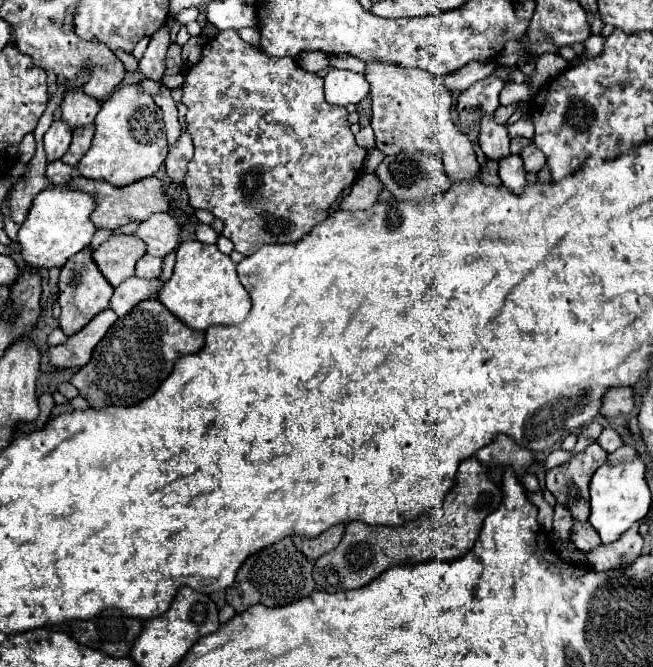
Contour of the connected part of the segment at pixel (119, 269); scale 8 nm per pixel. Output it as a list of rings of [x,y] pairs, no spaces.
[[[109,236],[97,250],[93,250],[95,264],[113,288],[123,280],[135,276],[135,262],[143,256],[145,244],[135,236]]]

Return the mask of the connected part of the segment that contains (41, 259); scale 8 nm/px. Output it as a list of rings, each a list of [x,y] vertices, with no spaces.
[[[47,186],[41,190],[33,200],[27,220],[19,228],[19,250],[27,266],[39,270],[63,266],[73,254],[87,248],[97,230],[91,222],[93,210],[95,198],[83,190],[71,186]]]

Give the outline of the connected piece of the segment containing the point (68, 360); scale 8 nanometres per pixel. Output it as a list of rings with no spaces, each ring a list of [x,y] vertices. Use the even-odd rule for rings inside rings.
[[[107,308],[95,320],[91,320],[81,332],[73,334],[65,344],[49,348],[49,366],[53,370],[61,368],[83,368],[91,360],[93,348],[107,334],[111,324],[117,320],[117,314]]]

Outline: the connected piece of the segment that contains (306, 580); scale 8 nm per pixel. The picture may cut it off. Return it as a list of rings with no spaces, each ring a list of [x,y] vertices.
[[[285,538],[277,544],[271,544],[255,554],[251,554],[243,566],[237,570],[235,582],[225,590],[227,594],[227,604],[235,608],[237,614],[245,612],[253,604],[263,604],[263,606],[285,606],[295,600],[301,600],[309,596],[315,590],[315,582],[311,578],[313,572],[313,560],[303,556],[291,538]]]

